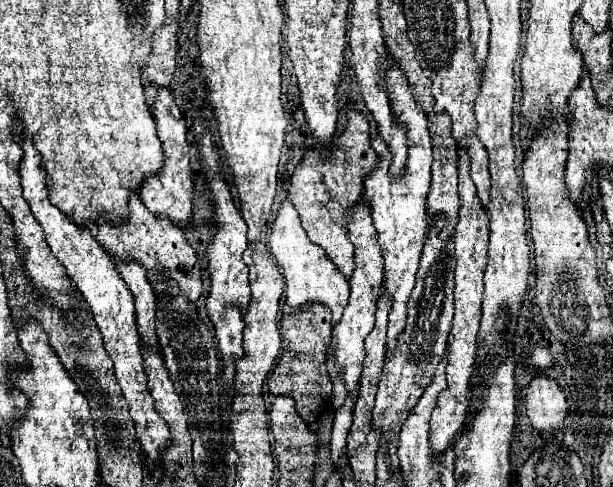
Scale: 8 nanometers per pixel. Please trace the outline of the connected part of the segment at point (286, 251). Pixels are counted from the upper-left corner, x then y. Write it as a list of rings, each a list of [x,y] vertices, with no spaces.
[[[290,200],[282,202],[282,208],[278,210],[276,220],[272,224],[272,234],[268,244],[270,244],[270,252],[274,254],[276,262],[282,268],[282,276],[286,284],[286,304],[292,308],[298,308],[308,302],[326,304],[332,310],[332,324],[336,324],[350,296],[348,280],[344,274],[340,274],[338,266],[326,256],[326,252],[308,240],[304,228],[300,226],[300,216],[296,208],[290,204]]]

